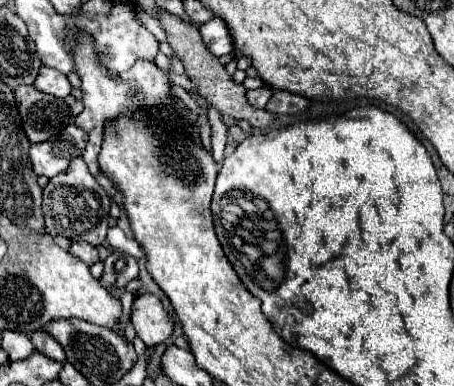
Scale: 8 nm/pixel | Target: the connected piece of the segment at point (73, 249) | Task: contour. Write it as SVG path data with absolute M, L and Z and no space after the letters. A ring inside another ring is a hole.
M70 241L68 251L70 251L74 257L82 259L86 265L94 265L94 263L98 261L98 249L96 249L94 245L86 243L86 241Z

